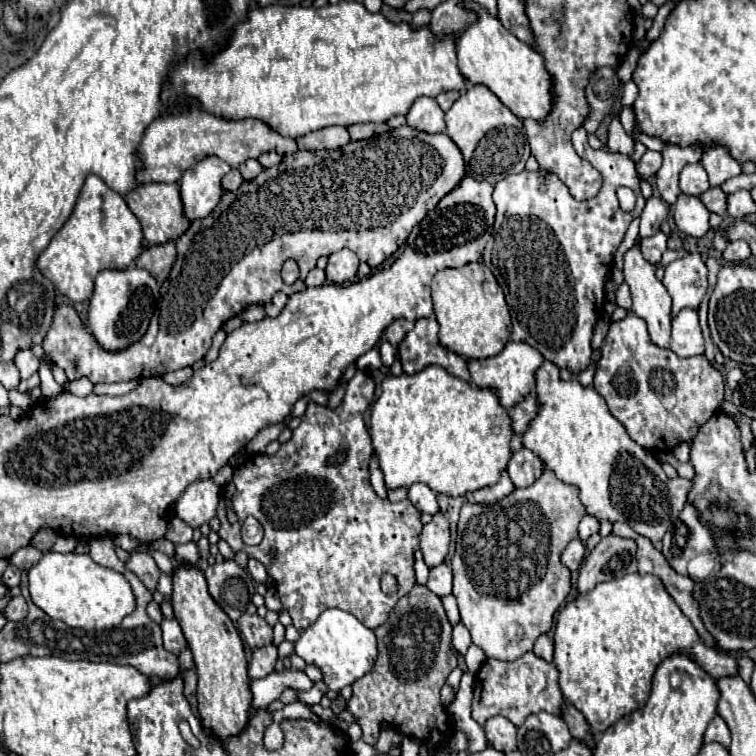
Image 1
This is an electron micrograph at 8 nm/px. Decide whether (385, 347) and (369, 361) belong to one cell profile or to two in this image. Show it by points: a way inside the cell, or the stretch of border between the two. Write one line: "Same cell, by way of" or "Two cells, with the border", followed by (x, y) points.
Two cells, with the border (378, 346), (380, 355), (382, 357), (384, 369)

